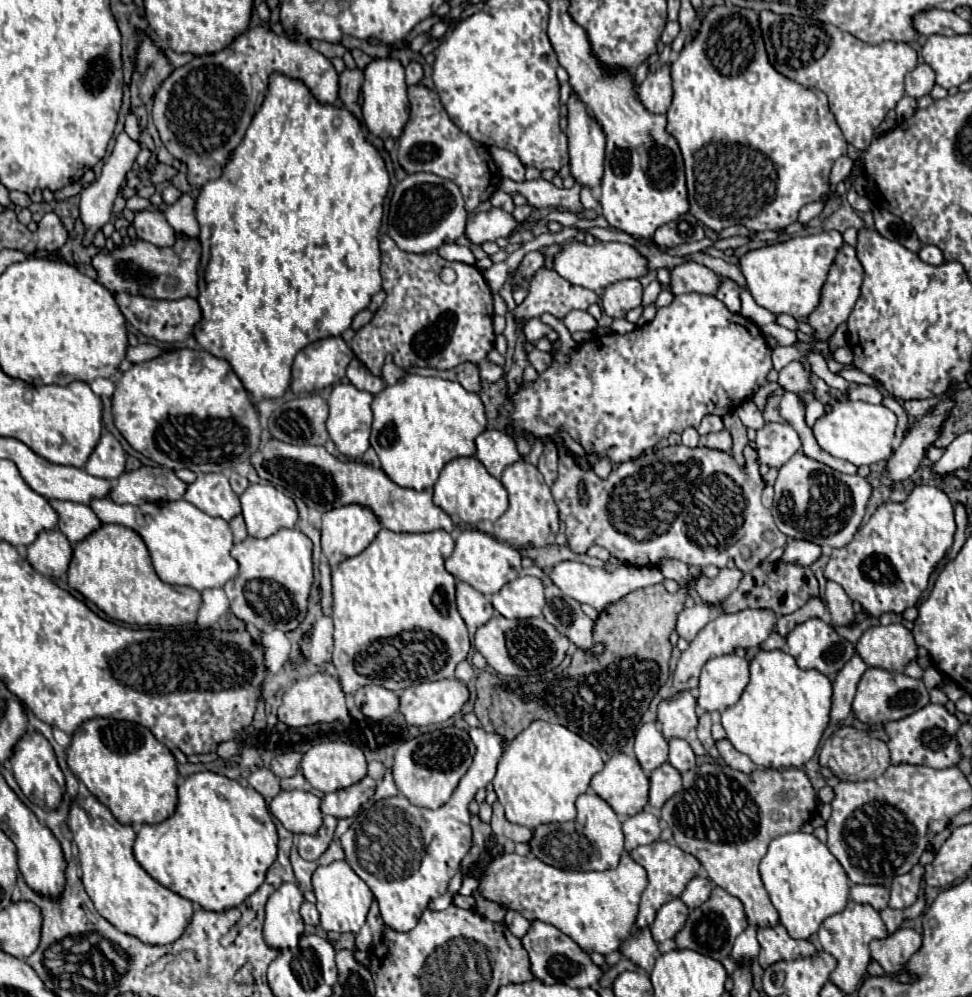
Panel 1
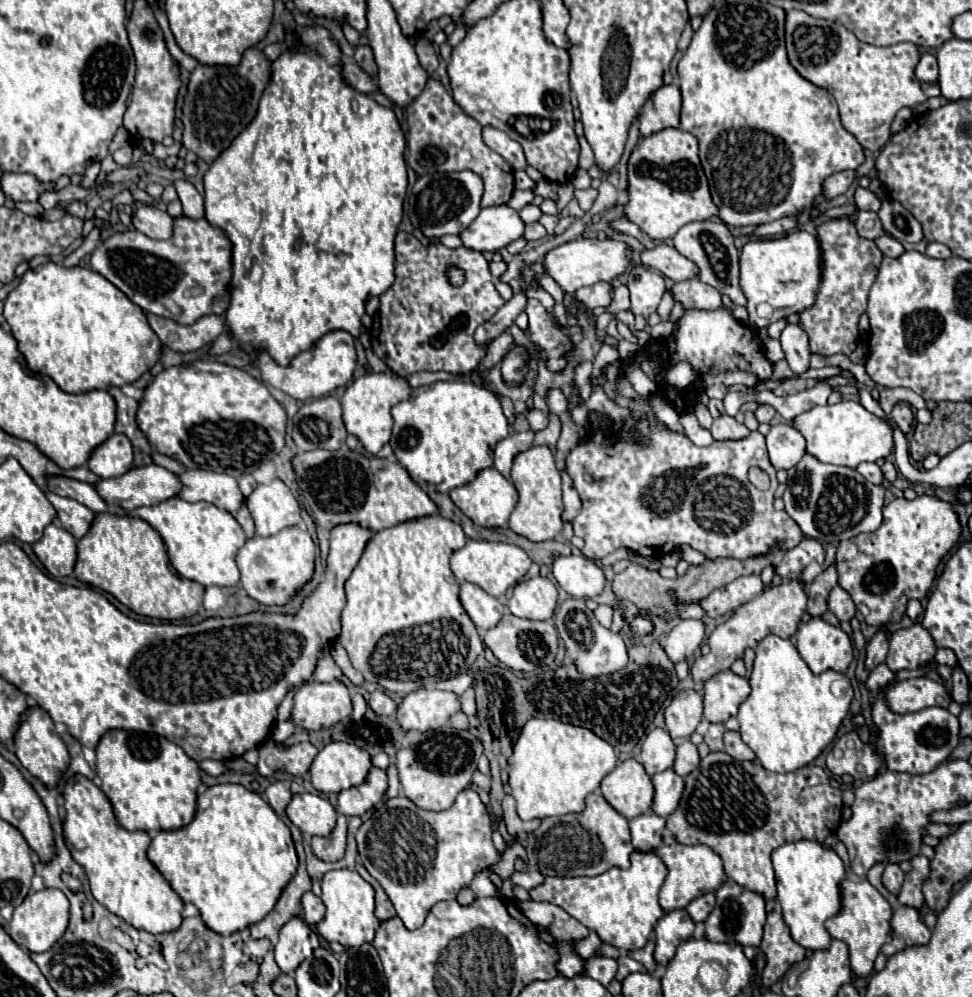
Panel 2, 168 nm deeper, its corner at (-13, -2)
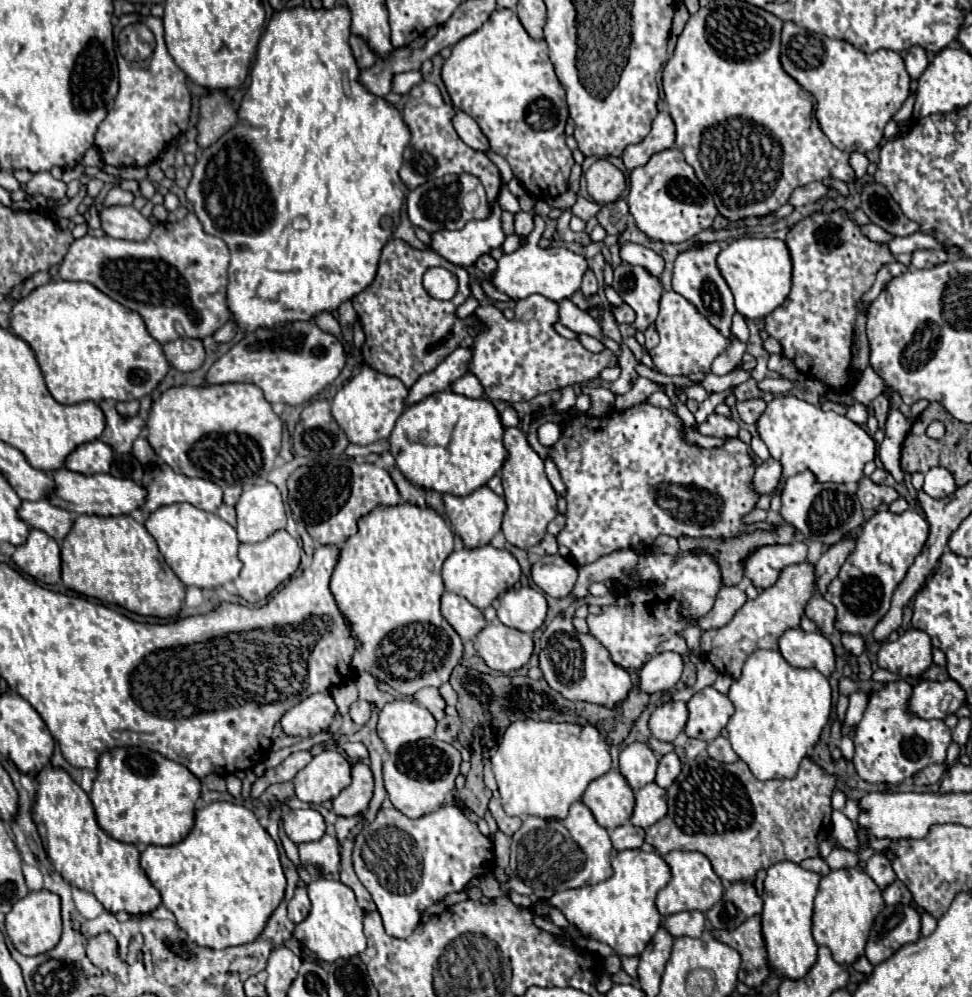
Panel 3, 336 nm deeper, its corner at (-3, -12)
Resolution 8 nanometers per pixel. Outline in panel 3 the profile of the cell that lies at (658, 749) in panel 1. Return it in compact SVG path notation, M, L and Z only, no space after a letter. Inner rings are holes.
M633 742L625 746L619 756L621 774L627 778L633 790L639 790L655 780L657 762L657 754L645 742Z

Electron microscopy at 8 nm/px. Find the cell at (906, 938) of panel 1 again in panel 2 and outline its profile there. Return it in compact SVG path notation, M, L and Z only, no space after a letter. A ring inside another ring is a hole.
M897 906L893 910L893 918L891 918L891 936L893 936L893 940L889 944L881 946L881 952L887 958L901 952L907 946L927 944L931 938L931 932L925 926L925 922L921 920L919 910L915 910L911 906Z

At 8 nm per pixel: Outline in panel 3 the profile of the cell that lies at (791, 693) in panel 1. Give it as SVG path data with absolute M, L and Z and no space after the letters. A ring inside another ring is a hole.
M775 650L753 652L727 696L735 706L735 714L727 724L731 746L757 780L793 778L801 760L819 742L821 730L831 716L831 686L827 678L821 672L813 672L813 668L793 668Z

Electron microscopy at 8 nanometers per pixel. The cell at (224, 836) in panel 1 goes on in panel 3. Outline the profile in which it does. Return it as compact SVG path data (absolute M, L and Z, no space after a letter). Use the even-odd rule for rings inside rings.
M211 802L197 810L195 824L187 838L171 846L147 846L145 852L141 852L141 868L161 892L163 906L175 914L177 926L185 932L185 938L213 950L253 942L261 934L271 912L281 904L287 886L275 840L249 808L233 802Z

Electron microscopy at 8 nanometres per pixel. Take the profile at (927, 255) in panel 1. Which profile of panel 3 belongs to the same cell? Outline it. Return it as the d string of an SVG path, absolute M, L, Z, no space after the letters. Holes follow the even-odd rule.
M915 250L911 266L913 268L931 268L937 264L943 264L949 260L949 254L945 250Z

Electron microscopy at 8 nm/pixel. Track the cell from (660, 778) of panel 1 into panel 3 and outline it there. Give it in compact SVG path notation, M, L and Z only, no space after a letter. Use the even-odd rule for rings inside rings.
M655 782L637 790L631 822L639 828L649 828L667 814L667 790Z

